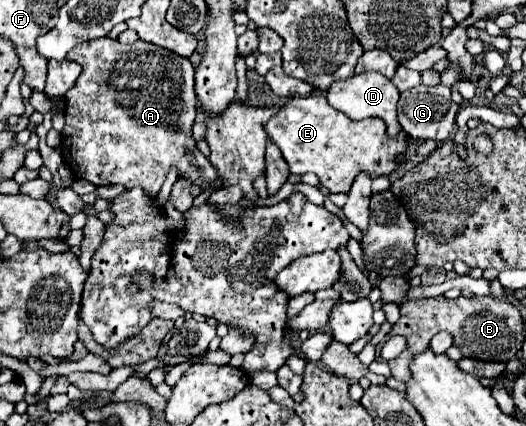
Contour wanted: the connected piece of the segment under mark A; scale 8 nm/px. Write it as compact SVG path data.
M107 36L103 38L95 38L91 42L83 42L79 46L75 46L69 54L67 54L69 60L75 60L83 66L83 72L81 76L77 78L75 86L65 94L65 102L67 102L67 108L65 108L65 128L61 132L61 154L65 158L65 162L69 164L71 172L75 178L85 178L89 182L93 182L95 186L105 186L105 184L123 184L125 188L133 188L133 186L141 186L149 196L157 196L165 178L167 178L167 172L171 170L171 166L177 168L179 176L183 176L185 180L191 180L193 184L199 184L201 186L201 192L215 192L215 190L221 190L221 186L215 184L217 180L217 170L211 166L209 158L203 156L195 144L195 138L191 136L191 128L193 128L193 122L195 122L195 114L197 114L197 96L195 96L195 88L193 88L193 66L189 62L189 58L183 58L183 56L177 56L173 52L167 52L165 48L159 48L155 44L149 44L149 42L143 42L143 40L137 40L135 44L131 46L125 46L125 44L119 44L117 40L111 40Z

